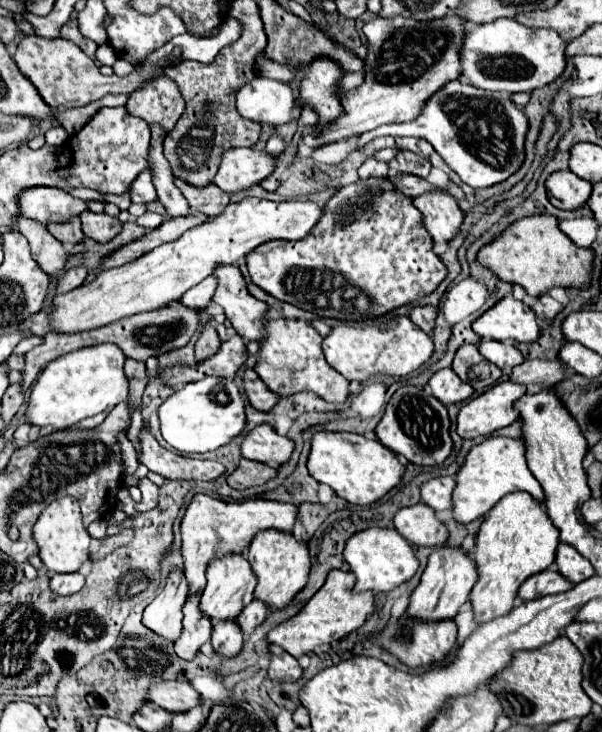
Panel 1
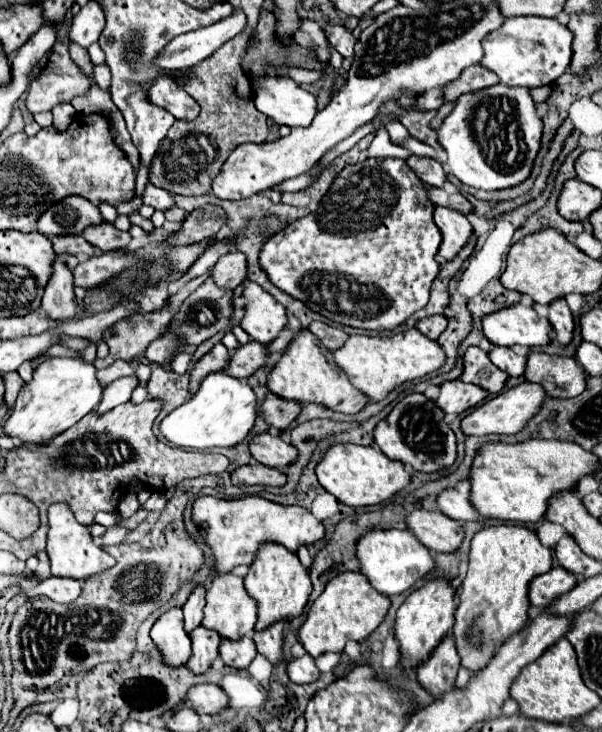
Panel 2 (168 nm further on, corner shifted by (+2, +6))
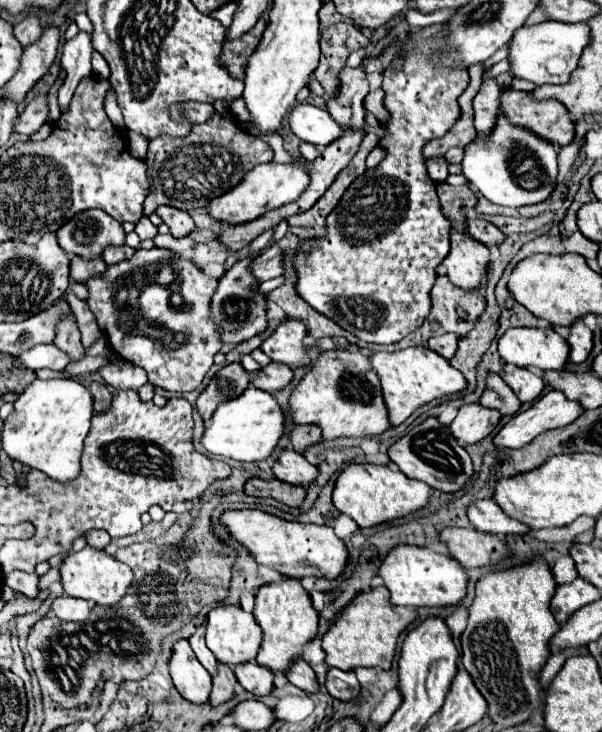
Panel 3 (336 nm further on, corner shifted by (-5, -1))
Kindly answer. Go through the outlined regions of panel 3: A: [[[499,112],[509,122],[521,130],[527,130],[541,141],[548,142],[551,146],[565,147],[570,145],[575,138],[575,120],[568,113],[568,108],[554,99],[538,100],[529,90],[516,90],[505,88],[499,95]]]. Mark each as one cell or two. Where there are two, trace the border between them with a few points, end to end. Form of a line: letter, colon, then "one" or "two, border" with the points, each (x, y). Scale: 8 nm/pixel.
A: one

